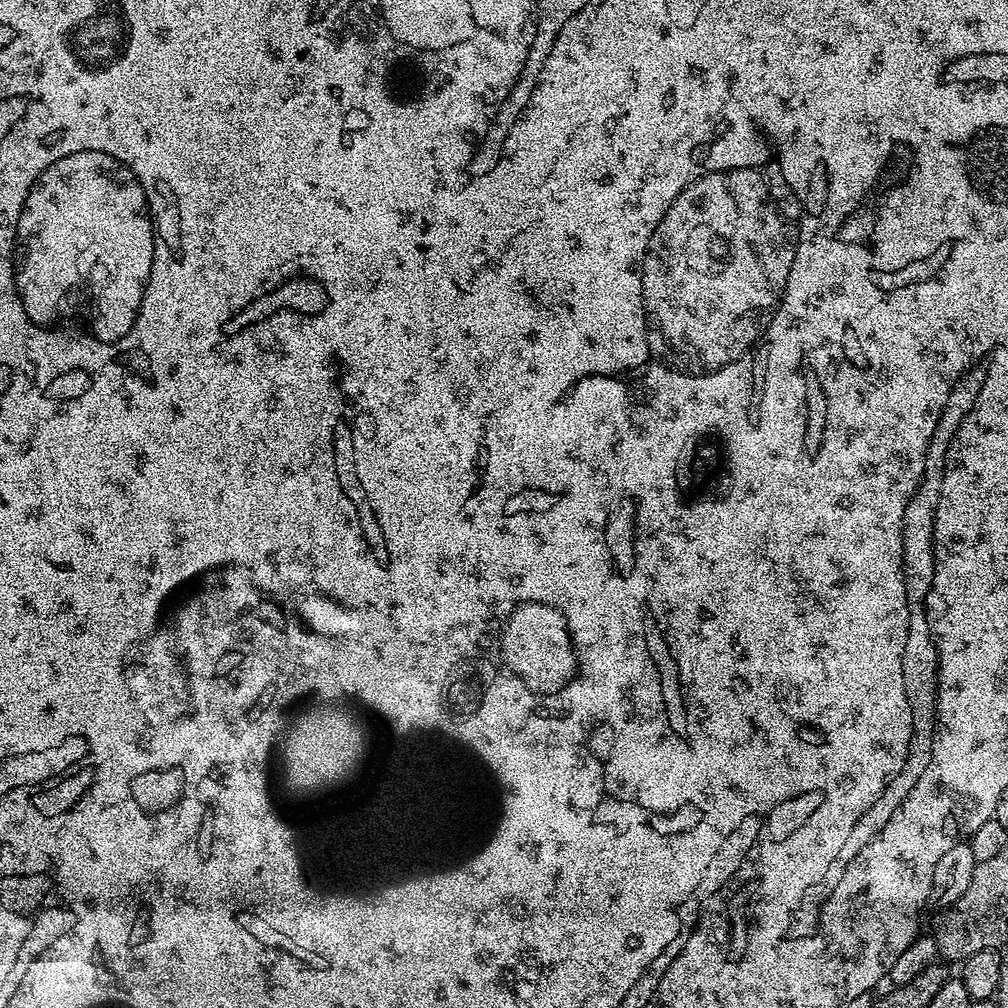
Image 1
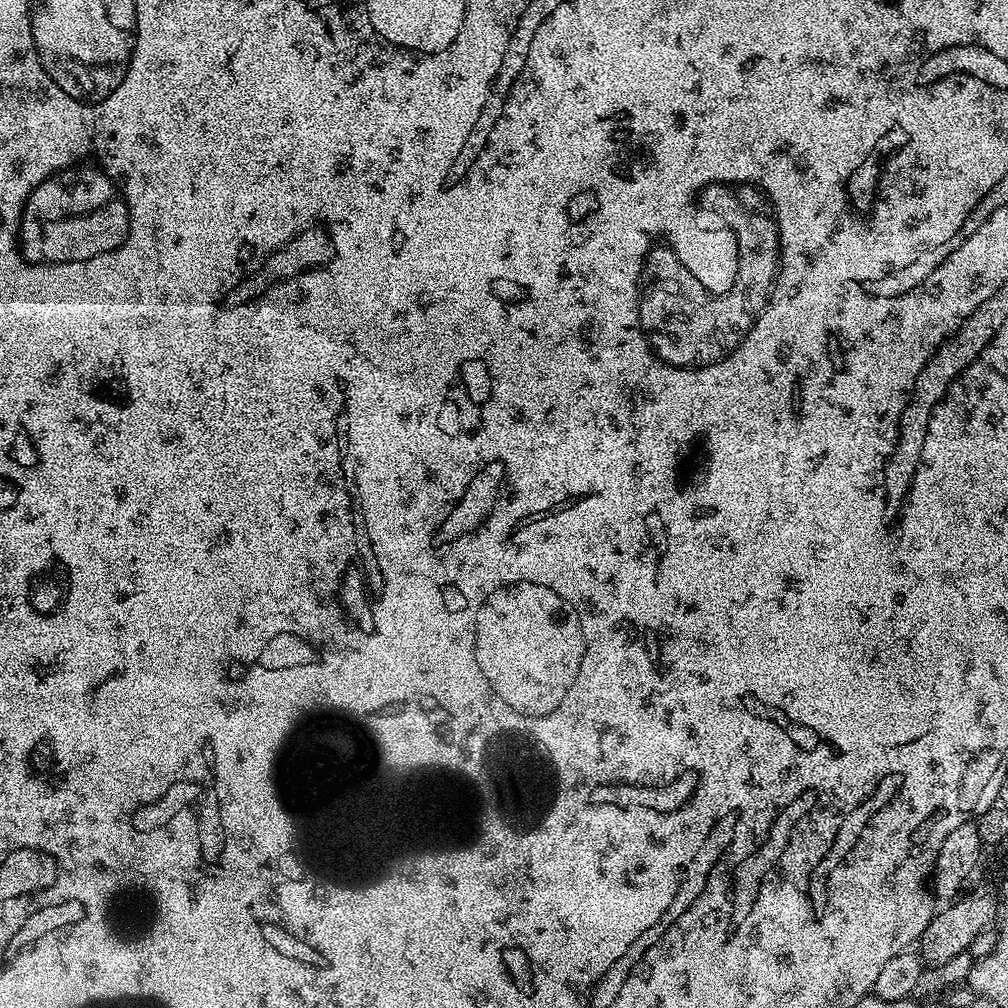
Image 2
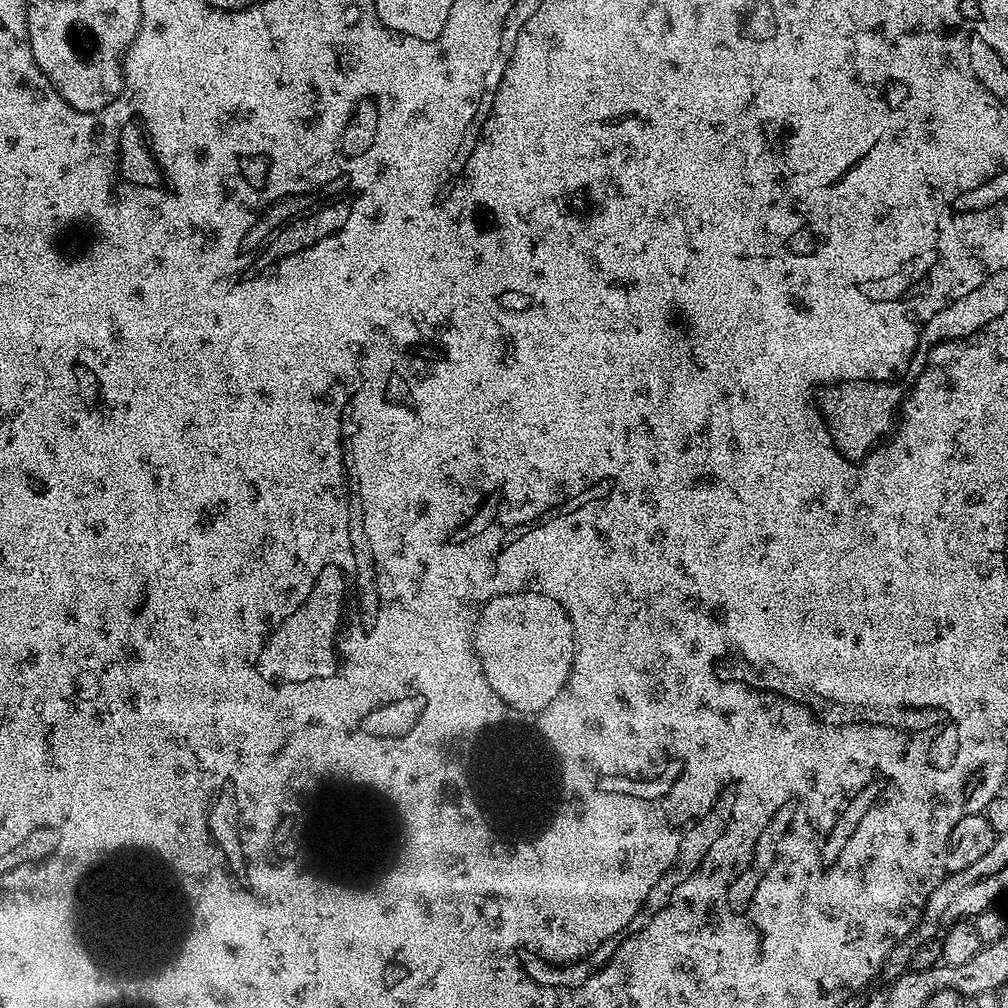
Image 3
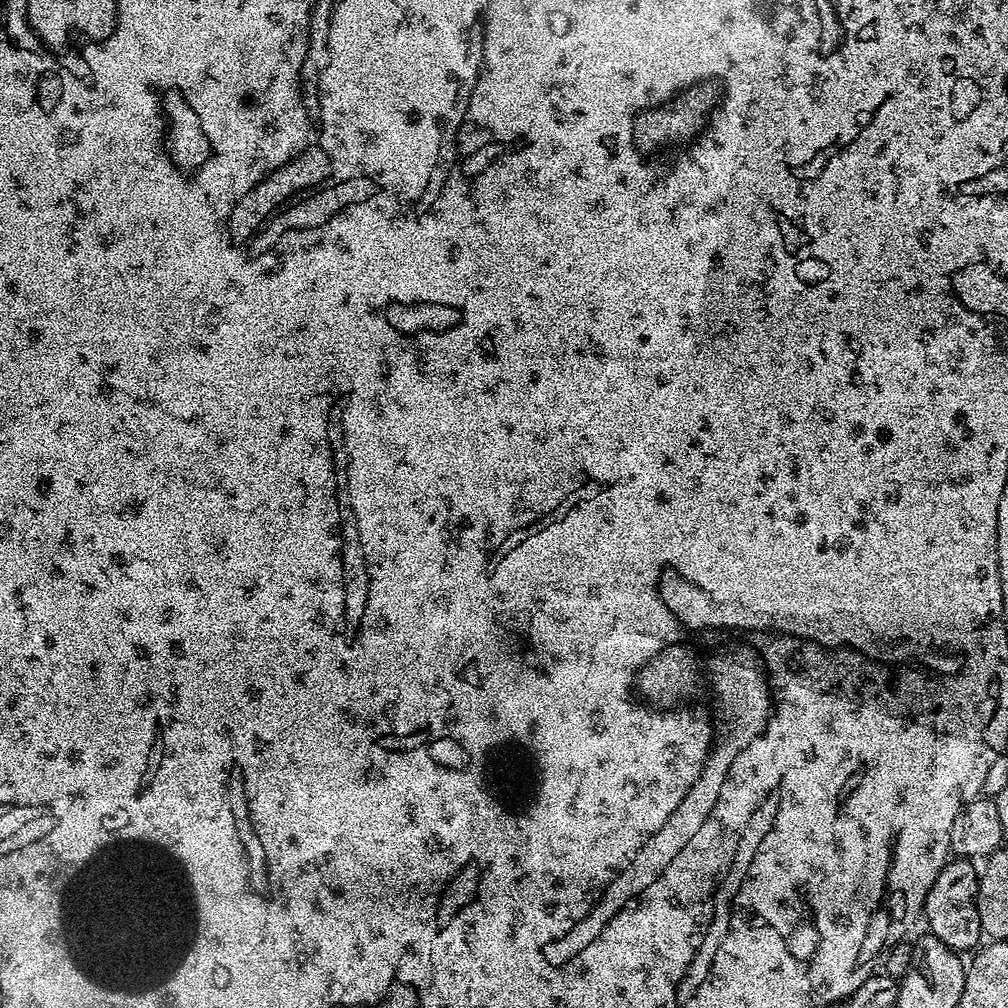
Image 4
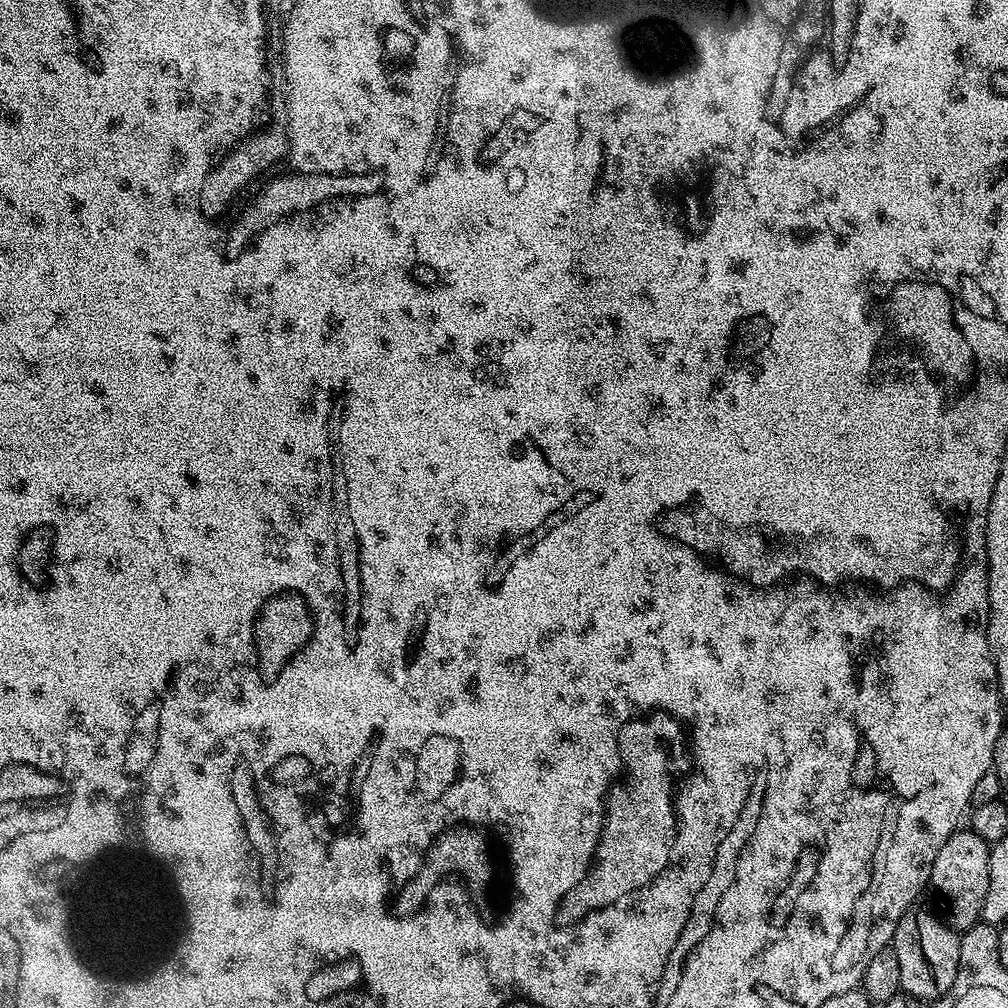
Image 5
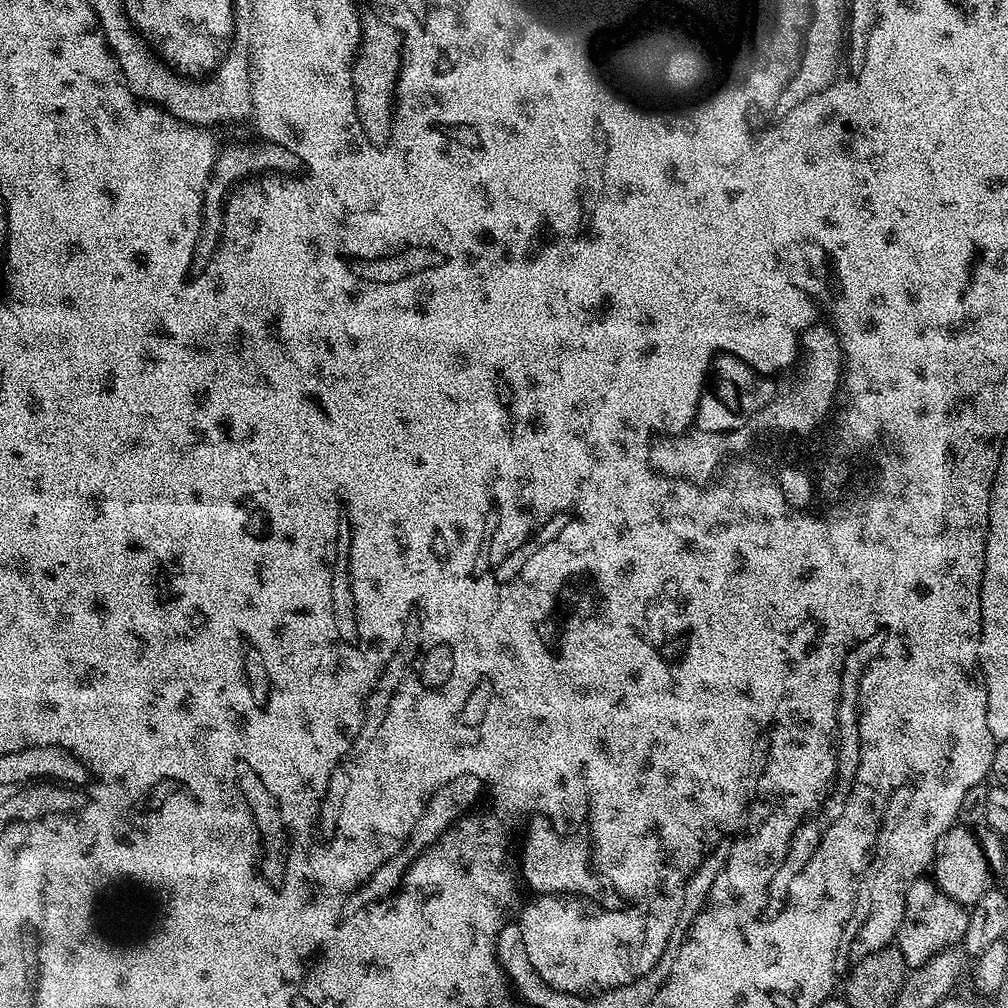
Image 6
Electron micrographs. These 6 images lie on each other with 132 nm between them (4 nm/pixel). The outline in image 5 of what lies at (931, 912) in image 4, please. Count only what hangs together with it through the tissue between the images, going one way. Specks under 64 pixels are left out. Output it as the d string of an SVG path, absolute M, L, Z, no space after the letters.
M957 830L942 842L938 858L934 858L928 875L930 892L936 895L939 915L945 924L964 933L973 928L983 914L983 902L990 885L990 844L971 830Z

